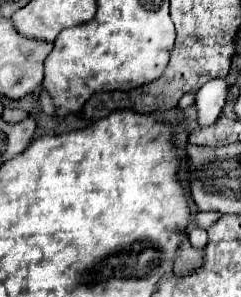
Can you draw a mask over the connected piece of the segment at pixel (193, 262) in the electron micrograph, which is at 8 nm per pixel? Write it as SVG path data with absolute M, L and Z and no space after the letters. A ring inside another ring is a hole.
M185 239L183 243L179 243L179 257L175 263L175 273L185 275L189 269L193 269L201 263L201 257L203 257L203 249L191 247L189 239Z

